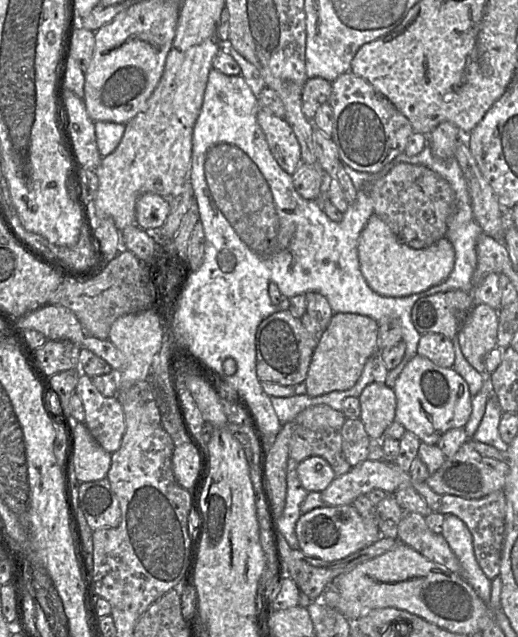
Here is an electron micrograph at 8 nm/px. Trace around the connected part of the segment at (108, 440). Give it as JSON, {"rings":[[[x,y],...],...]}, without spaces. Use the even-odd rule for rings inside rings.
{"rings":[[[81,374],[75,392],[81,398],[85,411],[84,424],[94,439],[110,454],[115,453],[121,446],[126,430],[123,407],[117,397],[105,397],[92,383],[92,378]]]}

